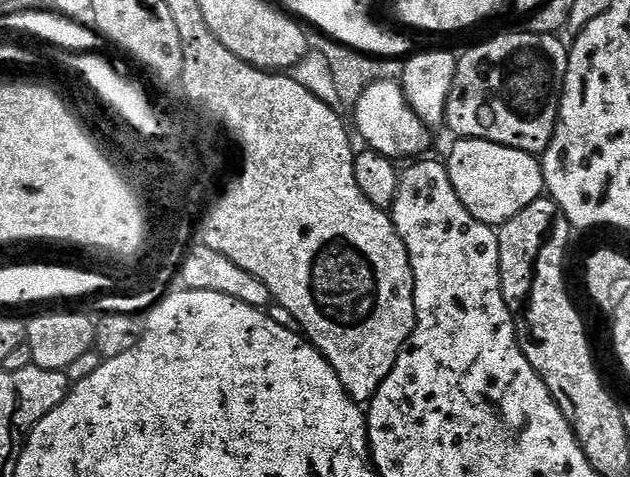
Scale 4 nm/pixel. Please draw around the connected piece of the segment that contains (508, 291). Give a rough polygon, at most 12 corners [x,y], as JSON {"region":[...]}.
{"region":[[544,194],[498,225],[507,307],[531,299],[535,263],[560,215]]}

